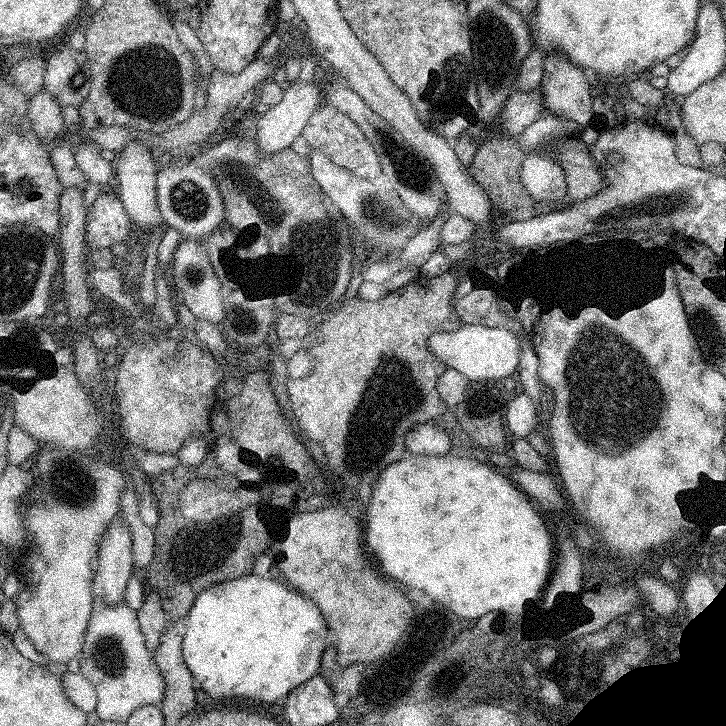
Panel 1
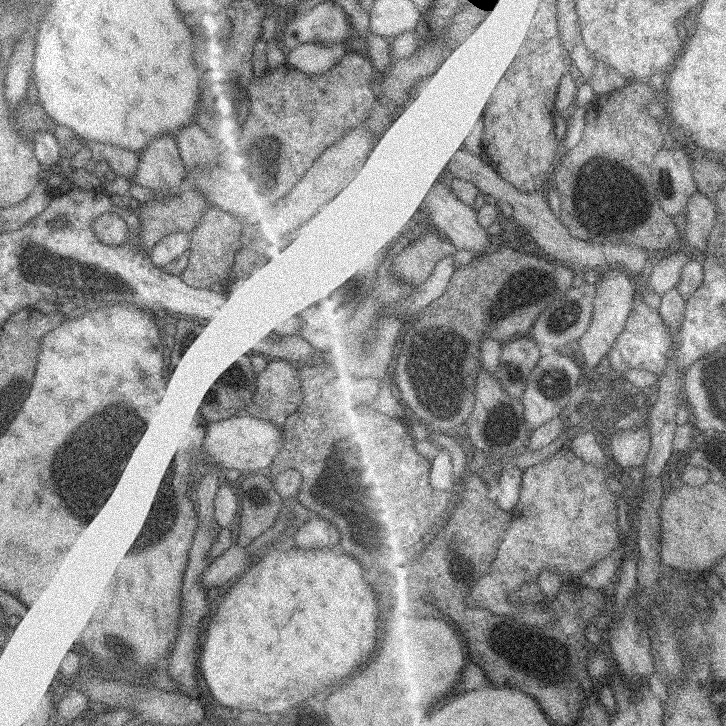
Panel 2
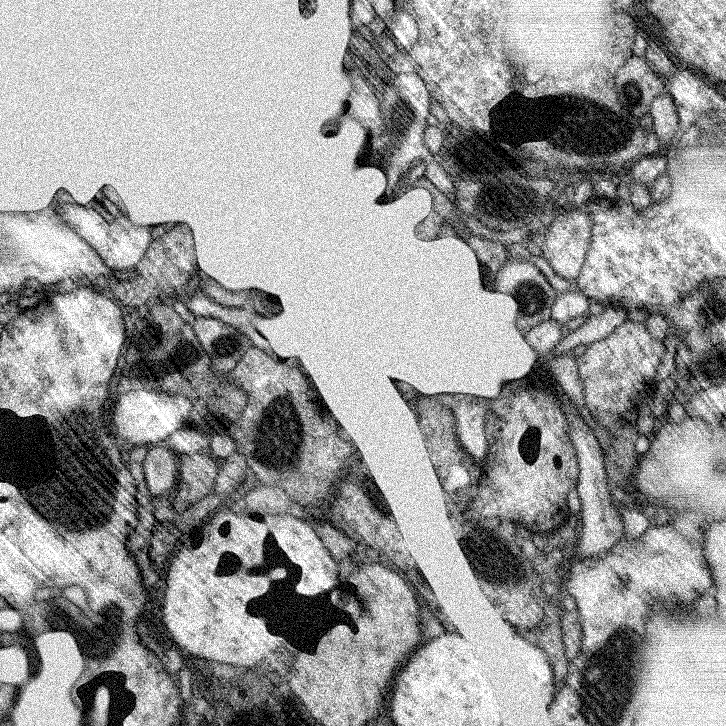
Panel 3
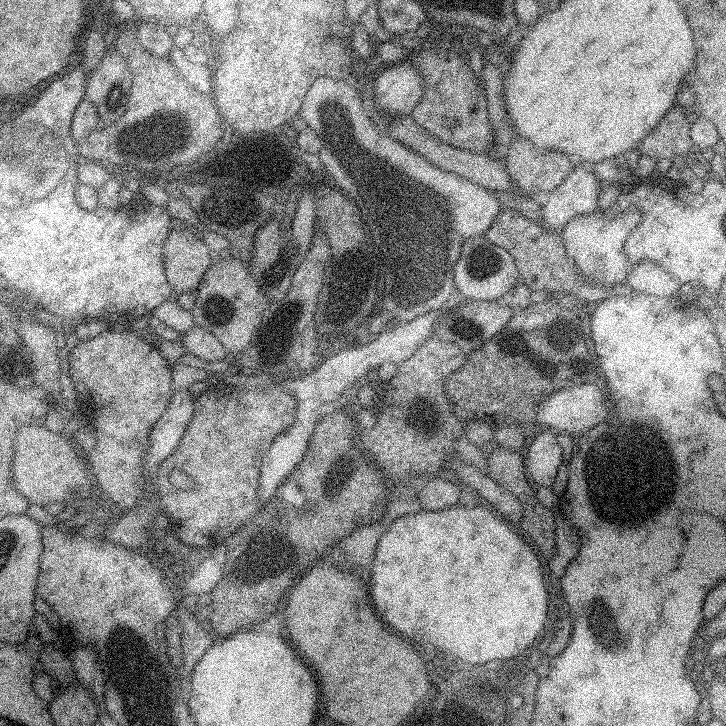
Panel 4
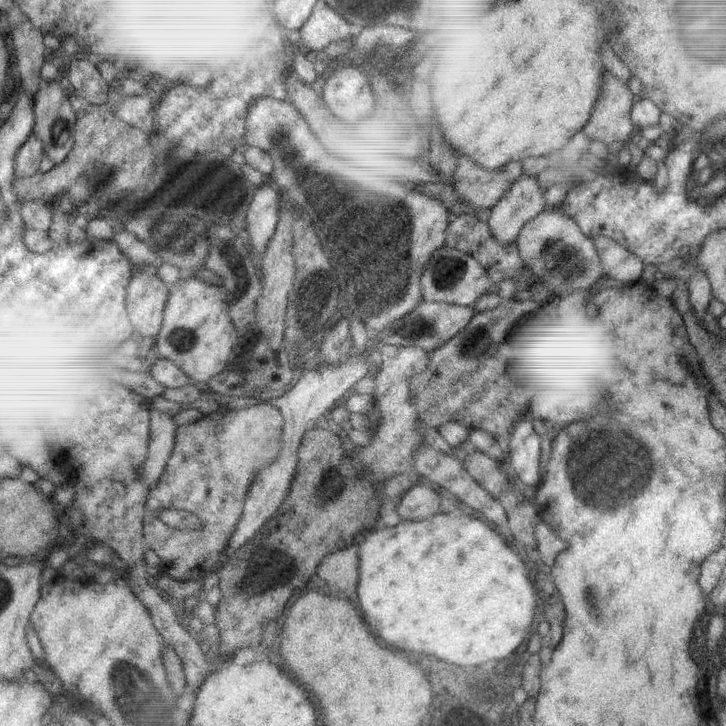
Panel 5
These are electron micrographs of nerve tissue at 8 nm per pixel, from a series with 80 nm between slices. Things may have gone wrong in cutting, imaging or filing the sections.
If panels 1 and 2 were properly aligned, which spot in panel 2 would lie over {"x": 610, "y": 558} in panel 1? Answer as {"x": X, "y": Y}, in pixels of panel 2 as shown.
{"x": 134, "y": 652}

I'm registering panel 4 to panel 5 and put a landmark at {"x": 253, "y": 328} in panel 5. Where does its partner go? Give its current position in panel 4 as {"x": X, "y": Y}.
{"x": 288, "y": 304}

